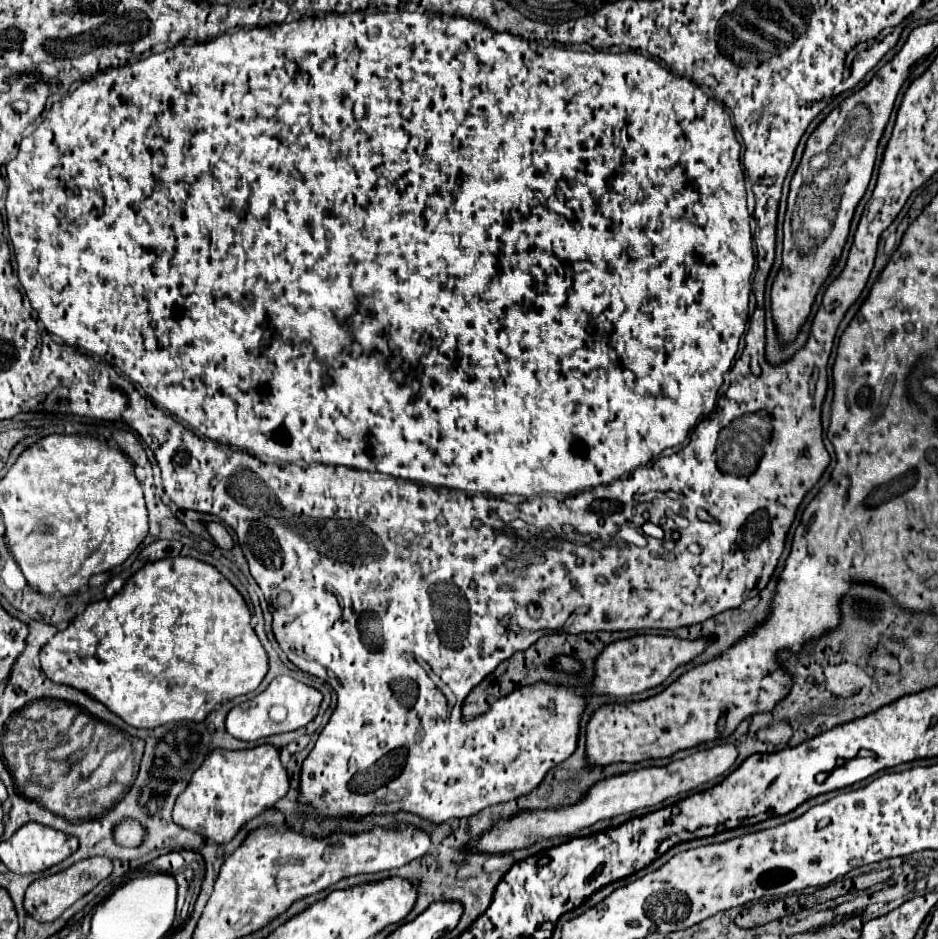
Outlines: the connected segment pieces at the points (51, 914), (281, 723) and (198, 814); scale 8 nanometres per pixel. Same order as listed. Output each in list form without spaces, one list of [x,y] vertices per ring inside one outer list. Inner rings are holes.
[[[90,857],[86,861],[78,861],[72,867],[54,873],[50,877],[36,879],[28,889],[24,897],[24,909],[30,917],[36,921],[54,921],[58,919],[72,903],[82,899],[86,893],[90,893],[100,881],[104,881],[112,873],[112,859],[106,857]]]
[[[288,675],[276,677],[266,691],[256,695],[254,699],[236,705],[228,717],[226,717],[226,729],[232,737],[242,741],[256,741],[260,737],[270,737],[286,731],[296,731],[304,725],[308,725],[316,715],[322,701],[322,693],[314,687],[308,687]]]
[[[258,745],[254,749],[226,751],[214,749],[210,757],[194,771],[186,789],[178,795],[174,805],[174,821],[206,839],[228,843],[240,827],[254,819],[266,807],[272,807],[288,791],[288,773],[280,763],[278,749],[272,745]]]

